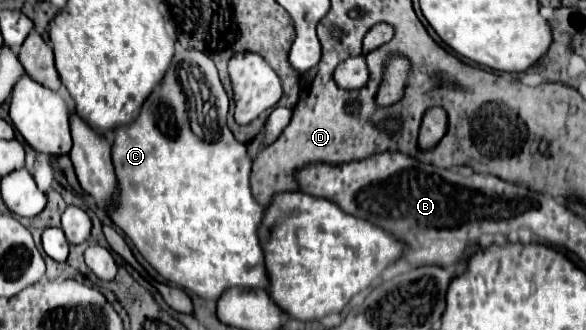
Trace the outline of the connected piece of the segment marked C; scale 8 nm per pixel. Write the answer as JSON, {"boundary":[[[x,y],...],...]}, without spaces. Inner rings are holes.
{"boundary":[[[176,50],[160,86],[144,100],[138,118],[130,124],[120,126],[114,132],[112,144],[112,164],[118,182],[118,204],[114,210],[108,212],[110,220],[132,240],[138,252],[158,270],[160,276],[208,300],[218,300],[220,294],[230,286],[268,286],[264,252],[258,242],[258,224],[262,220],[264,208],[252,198],[252,160],[246,154],[246,146],[238,142],[228,130],[226,114],[228,96],[210,56],[198,50]],[[184,76],[188,76],[186,86],[200,88],[204,84],[208,90],[202,106],[204,118],[200,118],[196,124],[192,124],[190,118],[190,100],[182,80]]]}

